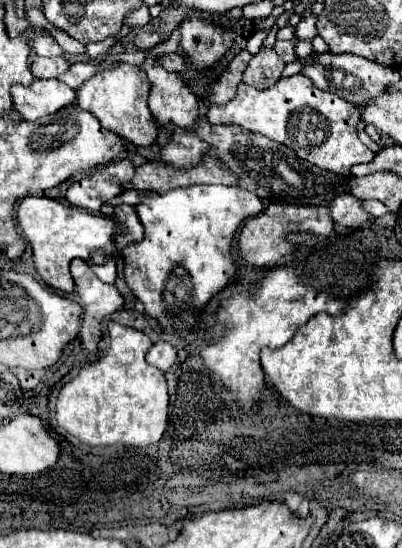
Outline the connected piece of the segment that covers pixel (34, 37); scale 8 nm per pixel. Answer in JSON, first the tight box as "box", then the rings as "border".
{"box":[26,29,64,57],"border":[[[28,29],[26,33],[28,33],[28,37],[30,37],[32,49],[34,49],[38,55],[42,55],[42,57],[60,57],[60,55],[64,55],[64,49],[52,39],[50,33],[38,35],[38,33],[32,31],[32,29]]]}

